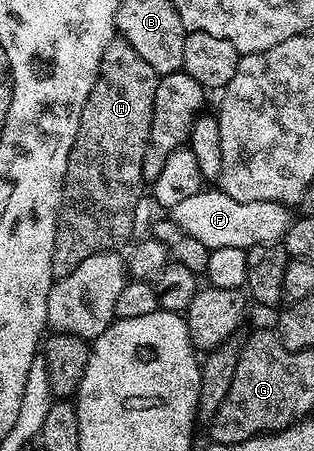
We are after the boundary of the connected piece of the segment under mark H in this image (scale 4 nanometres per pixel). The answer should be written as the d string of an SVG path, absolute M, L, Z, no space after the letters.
M115 35L108 47L104 47L98 78L84 103L80 127L68 155L66 178L62 184L62 207L58 211L58 230L52 251L52 271L55 278L67 277L72 271L76 271L76 267L80 267L80 263L84 263L84 259L97 253L121 250L131 240L133 216L144 195L142 164L146 145L150 142L152 103L156 99L159 76L149 63L140 59L132 43L128 43L120 35Z

